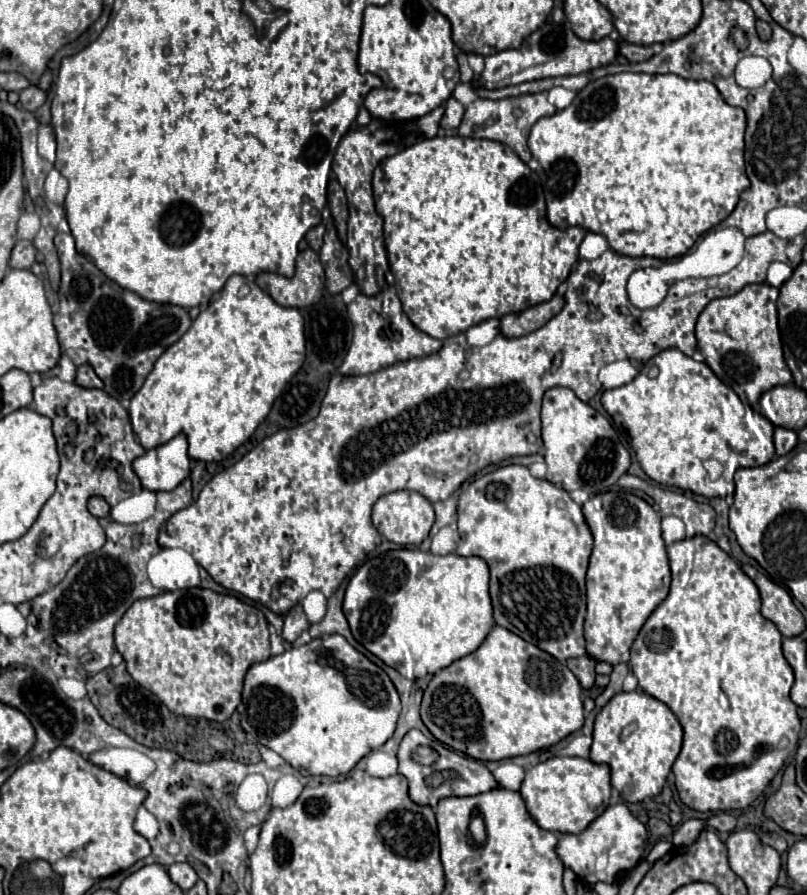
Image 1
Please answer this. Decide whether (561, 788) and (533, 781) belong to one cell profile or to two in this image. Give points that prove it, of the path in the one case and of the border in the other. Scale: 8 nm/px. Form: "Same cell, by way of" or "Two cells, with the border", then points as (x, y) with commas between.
Same cell, by way of (547, 783)

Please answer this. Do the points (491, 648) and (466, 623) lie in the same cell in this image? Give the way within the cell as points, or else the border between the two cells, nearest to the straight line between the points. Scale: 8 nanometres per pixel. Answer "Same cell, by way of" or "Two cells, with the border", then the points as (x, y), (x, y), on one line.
Two cells, with the border (434, 675), (439, 670), (450, 666), (455, 660), (475, 652), (496, 625)

